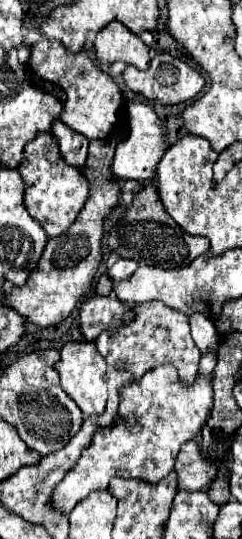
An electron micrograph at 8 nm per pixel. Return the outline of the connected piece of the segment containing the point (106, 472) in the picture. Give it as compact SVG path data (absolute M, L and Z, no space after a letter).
M172 365L156 367L142 379L134 381L134 385L126 385L126 389L122 389L122 401L114 425L94 433L90 449L84 449L74 469L66 473L64 481L54 491L54 509L68 513L92 491L108 489L112 477L142 479L148 483L164 479L174 469L180 445L194 439L202 423L208 419L212 395L212 379L204 377L198 377L190 389L182 389Z

